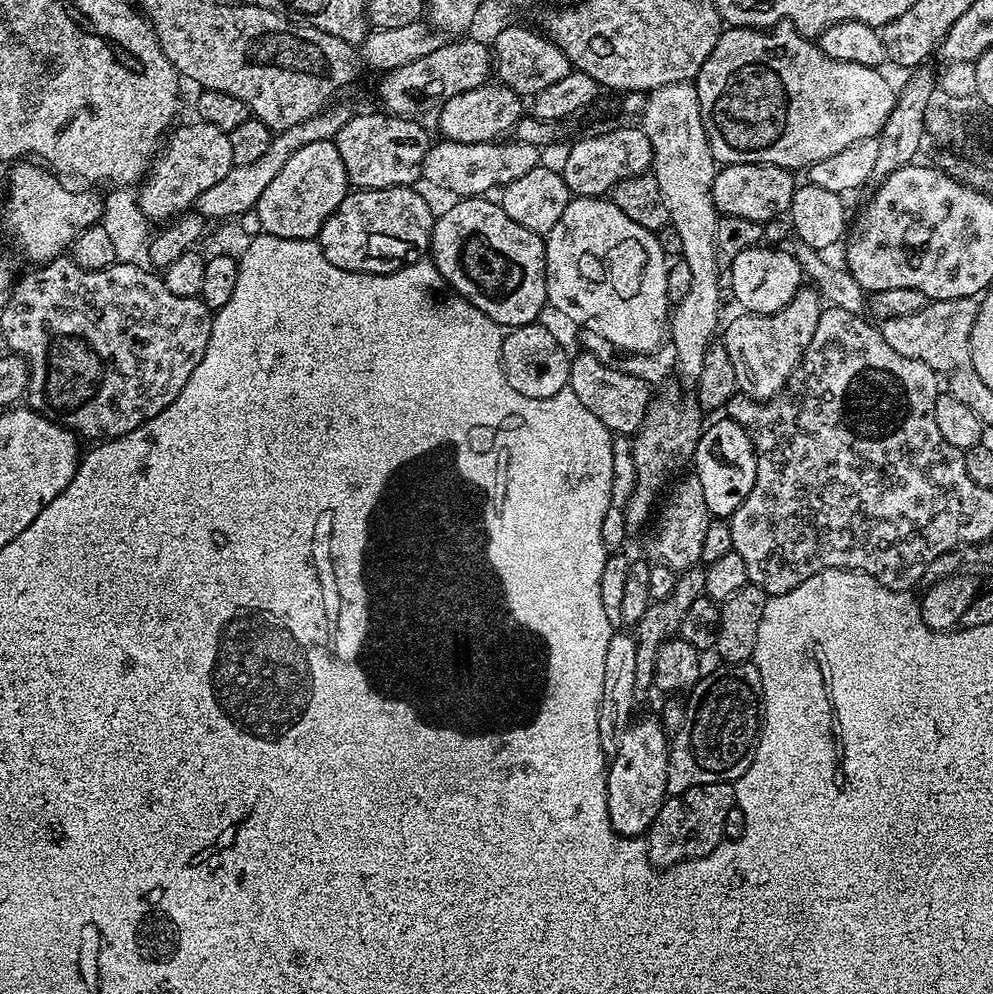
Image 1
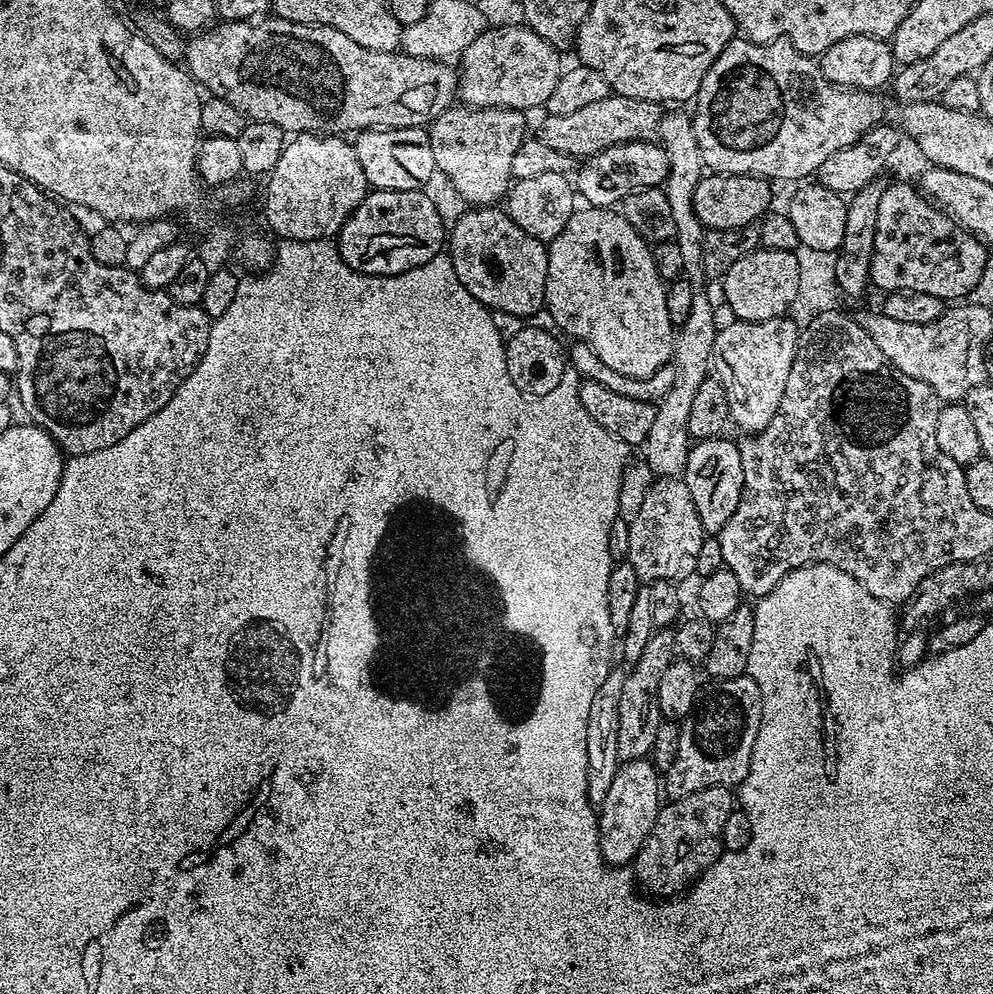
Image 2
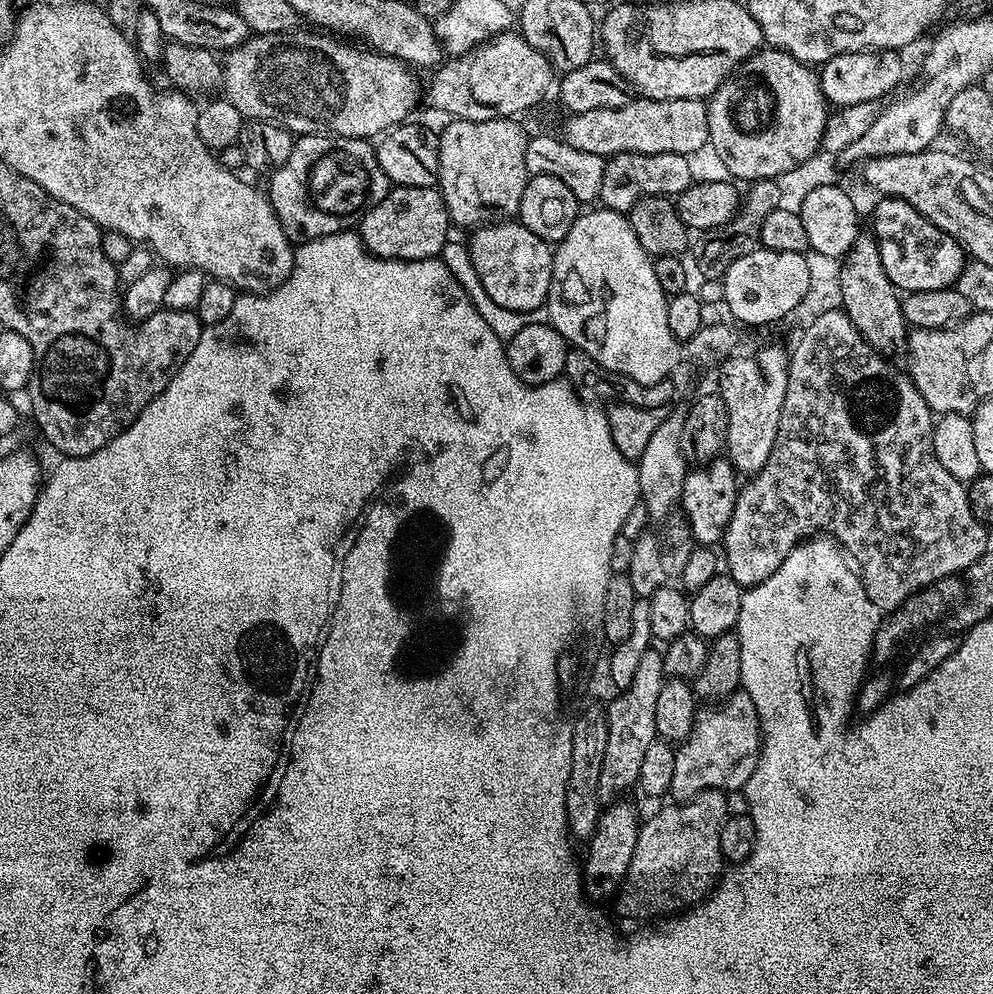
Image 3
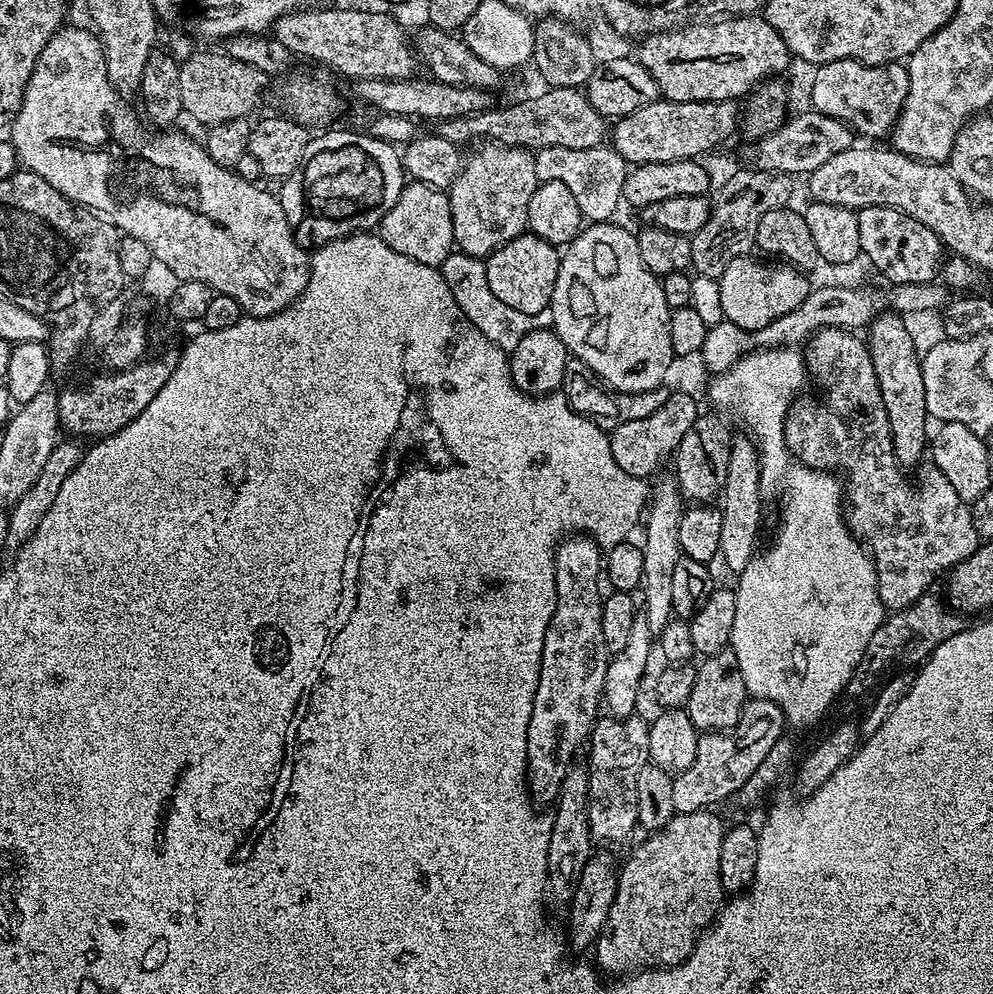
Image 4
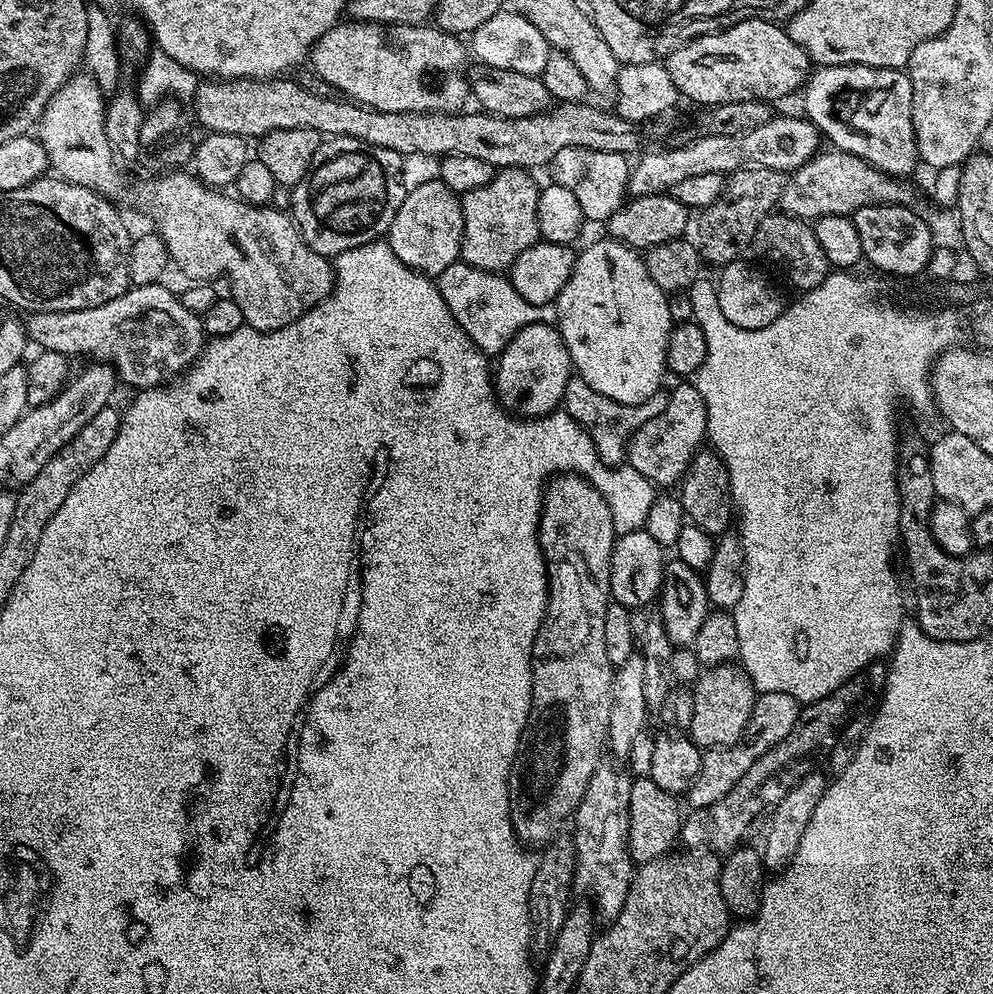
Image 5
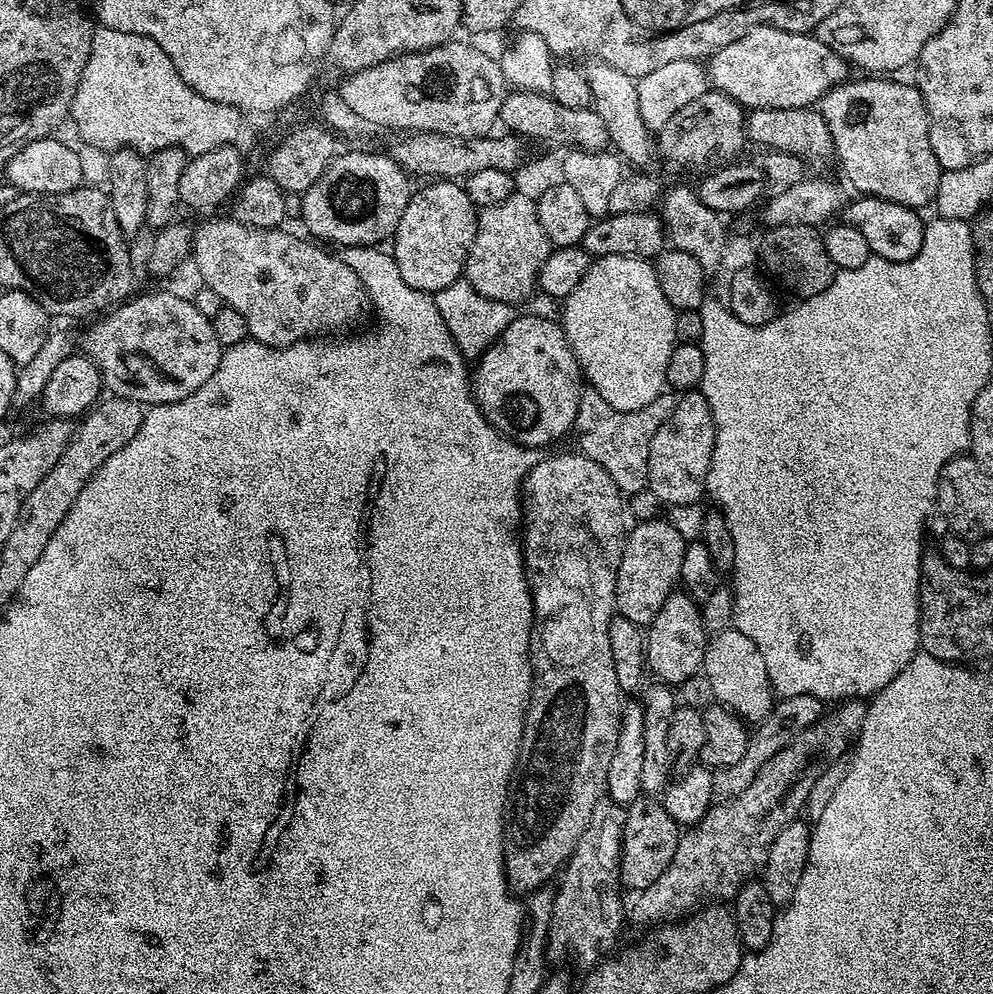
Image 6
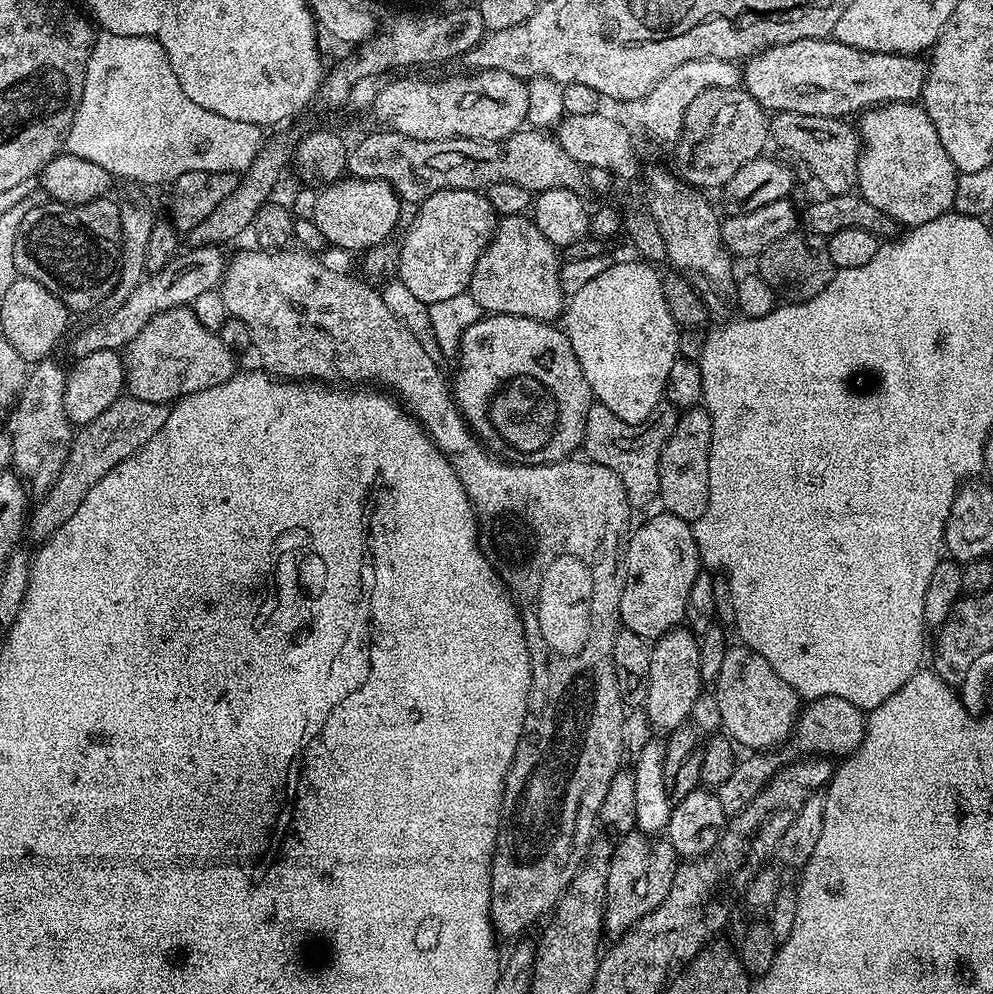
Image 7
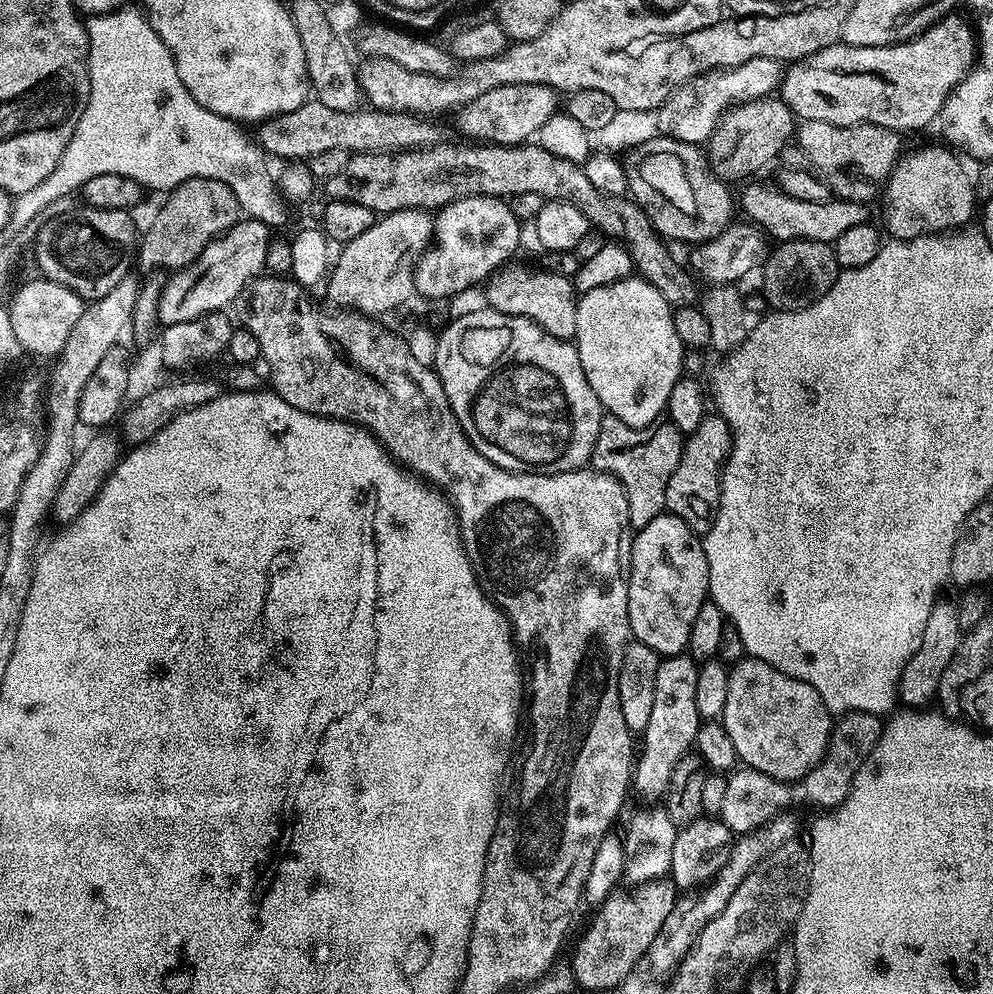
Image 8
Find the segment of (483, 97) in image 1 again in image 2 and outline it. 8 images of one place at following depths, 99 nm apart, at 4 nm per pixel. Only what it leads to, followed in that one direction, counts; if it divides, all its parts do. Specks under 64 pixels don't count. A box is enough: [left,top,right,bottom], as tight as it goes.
[427,106,526,206]

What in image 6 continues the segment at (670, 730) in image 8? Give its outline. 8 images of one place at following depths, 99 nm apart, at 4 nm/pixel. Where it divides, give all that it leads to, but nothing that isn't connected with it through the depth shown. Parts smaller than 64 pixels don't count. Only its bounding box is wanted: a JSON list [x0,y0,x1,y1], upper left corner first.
[646,590,710,686]

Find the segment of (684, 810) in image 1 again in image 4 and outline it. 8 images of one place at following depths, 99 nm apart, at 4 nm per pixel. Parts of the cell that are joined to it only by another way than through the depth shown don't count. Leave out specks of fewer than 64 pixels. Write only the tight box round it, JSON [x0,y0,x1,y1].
[594,811,726,974]

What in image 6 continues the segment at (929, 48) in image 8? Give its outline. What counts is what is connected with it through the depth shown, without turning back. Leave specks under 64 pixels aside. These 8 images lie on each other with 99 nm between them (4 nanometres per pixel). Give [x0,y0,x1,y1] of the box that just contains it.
[706,24,849,110]

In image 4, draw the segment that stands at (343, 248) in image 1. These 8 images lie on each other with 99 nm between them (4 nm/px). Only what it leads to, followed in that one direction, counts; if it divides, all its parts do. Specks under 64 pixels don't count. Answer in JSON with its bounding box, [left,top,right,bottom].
[378,182,454,266]

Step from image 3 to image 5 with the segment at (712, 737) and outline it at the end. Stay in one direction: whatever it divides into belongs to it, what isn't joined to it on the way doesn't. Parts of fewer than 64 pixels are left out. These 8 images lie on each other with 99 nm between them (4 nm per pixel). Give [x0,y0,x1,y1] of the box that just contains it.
[686,692,801,809]

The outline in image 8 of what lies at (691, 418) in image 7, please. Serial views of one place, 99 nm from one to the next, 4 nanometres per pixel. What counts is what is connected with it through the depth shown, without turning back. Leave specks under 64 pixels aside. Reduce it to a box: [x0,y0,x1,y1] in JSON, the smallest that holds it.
[664,414,732,534]

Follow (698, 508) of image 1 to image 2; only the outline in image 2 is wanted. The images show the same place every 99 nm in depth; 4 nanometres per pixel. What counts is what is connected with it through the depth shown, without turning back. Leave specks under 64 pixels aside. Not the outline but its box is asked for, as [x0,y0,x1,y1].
[626,477,706,584]

